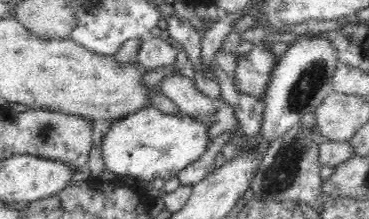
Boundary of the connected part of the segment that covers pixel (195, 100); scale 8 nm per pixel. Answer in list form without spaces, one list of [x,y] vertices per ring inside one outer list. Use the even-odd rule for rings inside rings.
[[[180,74],[163,80],[161,83],[163,93],[178,106],[180,112],[198,120],[206,128],[217,124],[217,112],[219,112],[217,104],[209,95],[200,92],[194,86],[195,80]]]

